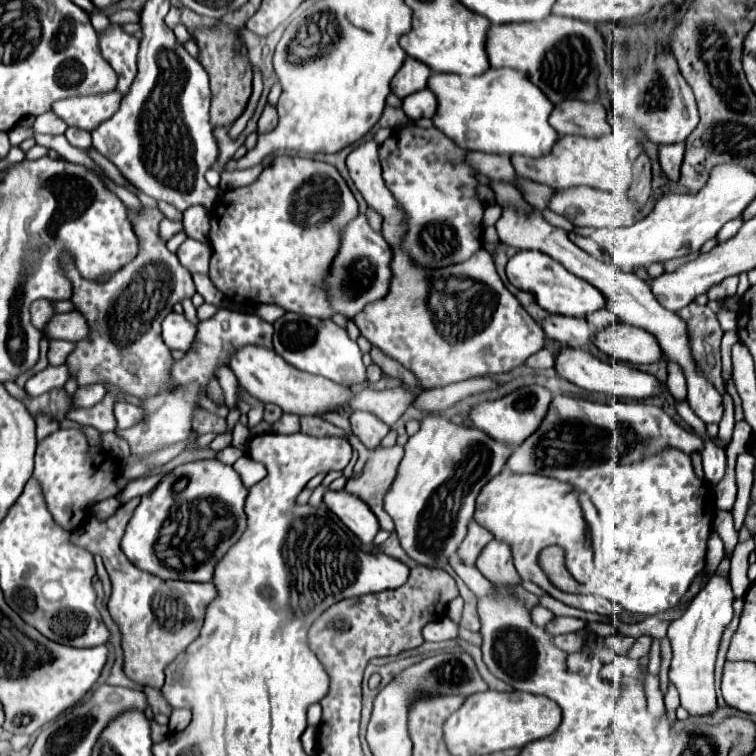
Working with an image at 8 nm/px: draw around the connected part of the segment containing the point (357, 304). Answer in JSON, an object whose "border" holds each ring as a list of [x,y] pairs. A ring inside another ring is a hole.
{"border":[[[358,215],[354,221],[350,221],[342,235],[340,251],[338,251],[338,255],[332,263],[330,275],[326,279],[326,289],[330,293],[332,307],[342,315],[352,317],[358,311],[362,311],[364,305],[382,299],[388,291],[390,277],[392,277],[390,259],[392,259],[392,251],[390,251],[388,243],[382,239],[380,233],[370,229],[364,215]]]}

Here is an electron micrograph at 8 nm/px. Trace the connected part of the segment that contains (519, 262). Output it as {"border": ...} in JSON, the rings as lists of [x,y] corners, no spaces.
{"border":[[[518,251],[508,261],[506,275],[508,275],[508,281],[516,289],[532,293],[536,303],[542,309],[546,309],[548,313],[558,313],[558,315],[568,315],[568,317],[586,317],[588,313],[606,307],[606,299],[596,287],[592,287],[584,279],[578,279],[576,275],[568,273],[558,261],[550,259],[548,255],[544,255],[540,251]]]}

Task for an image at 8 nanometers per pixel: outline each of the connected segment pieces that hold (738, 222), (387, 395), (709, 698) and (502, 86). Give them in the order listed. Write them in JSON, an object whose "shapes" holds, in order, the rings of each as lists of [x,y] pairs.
{"shapes":[[[[738,217],[738,219],[732,219],[732,221],[728,221],[720,231],[718,231],[718,235],[716,235],[716,239],[718,241],[726,241],[726,239],[730,239],[740,227],[742,227],[742,223],[744,223],[744,219],[742,217]]],[[[368,387],[362,393],[354,395],[350,407],[360,411],[372,411],[386,425],[394,425],[412,405],[412,401],[414,401],[414,393],[410,393],[404,387],[394,387],[384,391],[376,391]]],[[[712,575],[708,585],[694,597],[690,607],[680,617],[676,617],[668,627],[668,639],[672,645],[672,663],[670,663],[668,677],[680,693],[680,705],[694,717],[712,715],[716,711],[714,661],[716,661],[716,653],[724,629],[734,617],[732,601],[734,601],[734,593],[730,581]]],[[[488,69],[480,77],[462,77],[452,73],[432,73],[428,89],[436,95],[440,107],[432,117],[436,129],[468,151],[498,155],[542,157],[552,151],[558,133],[548,123],[552,103],[516,69]]]]}

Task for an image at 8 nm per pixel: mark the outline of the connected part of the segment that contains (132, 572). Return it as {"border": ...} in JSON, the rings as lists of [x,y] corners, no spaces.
{"border":[[[138,497],[130,499],[106,521],[88,519],[84,525],[84,533],[72,535],[72,543],[84,547],[92,555],[100,555],[110,575],[112,593],[108,599],[108,611],[112,615],[112,621],[120,629],[120,645],[124,651],[124,675],[138,685],[162,689],[164,667],[200,635],[204,611],[208,603],[216,597],[216,589],[212,583],[156,579],[156,575],[140,571],[124,557],[120,541],[138,503]]]}

